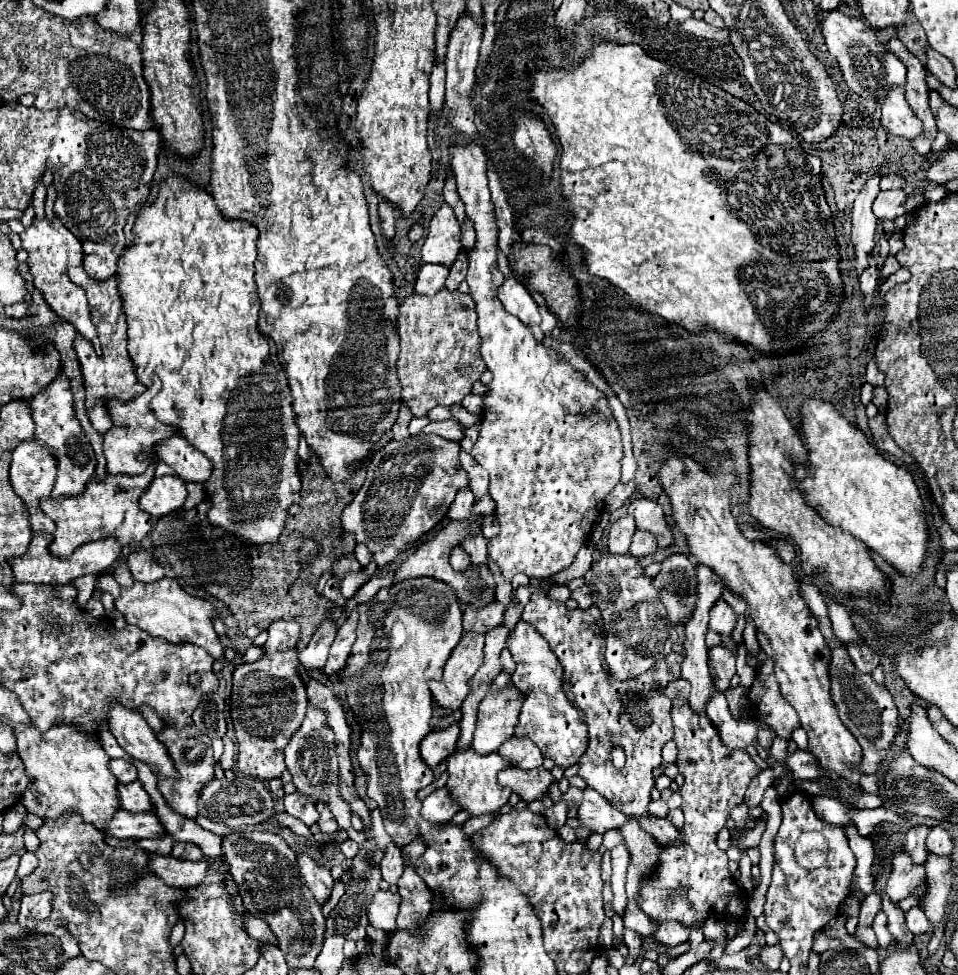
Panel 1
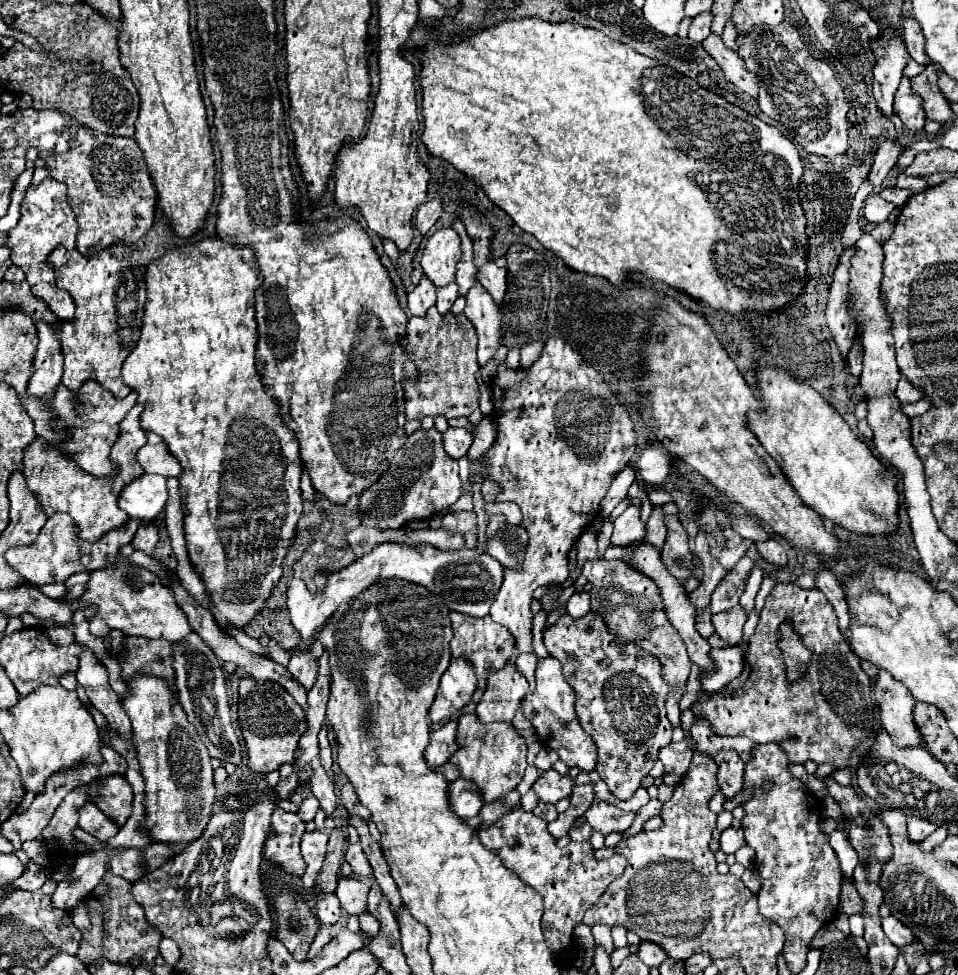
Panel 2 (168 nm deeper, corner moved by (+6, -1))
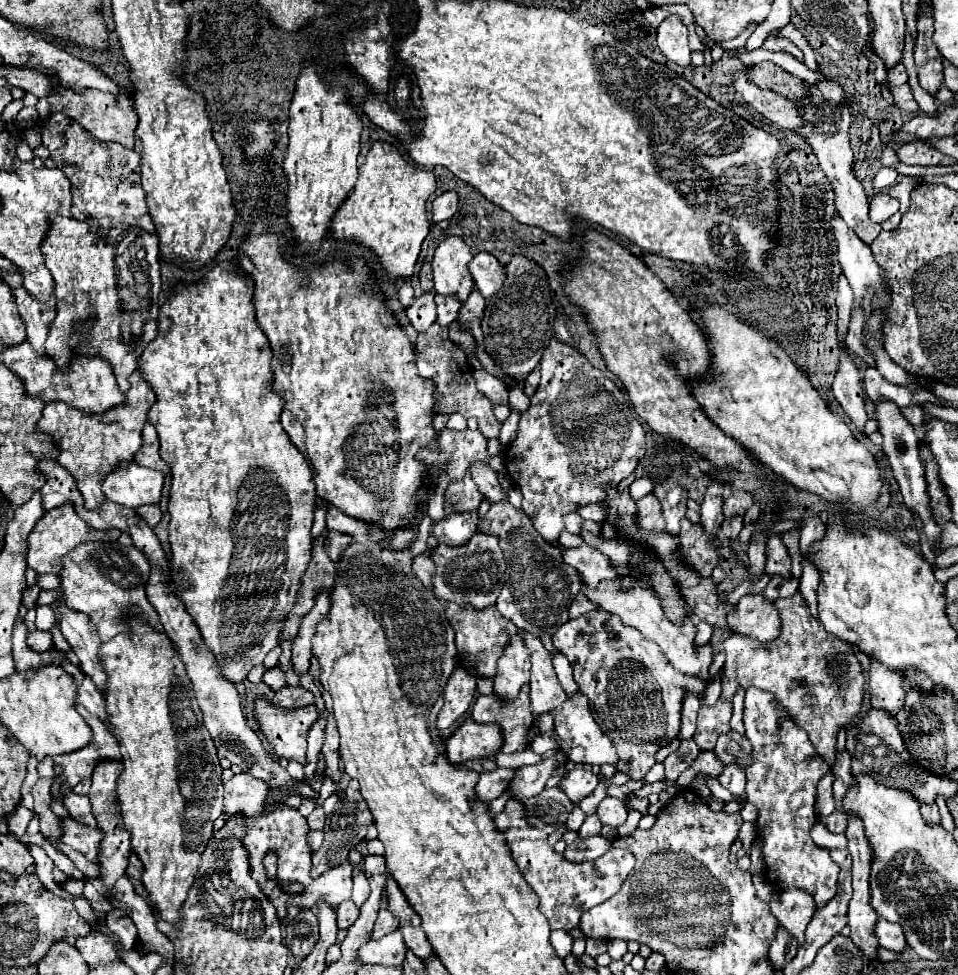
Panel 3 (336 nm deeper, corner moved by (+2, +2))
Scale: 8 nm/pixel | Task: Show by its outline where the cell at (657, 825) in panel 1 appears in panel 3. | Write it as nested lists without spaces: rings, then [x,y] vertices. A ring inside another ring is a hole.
[[[605,797],[599,807],[597,807],[597,815],[601,819],[603,825],[609,825],[609,827],[619,827],[625,823],[627,819],[627,807],[623,801],[619,799],[613,799],[613,797]]]

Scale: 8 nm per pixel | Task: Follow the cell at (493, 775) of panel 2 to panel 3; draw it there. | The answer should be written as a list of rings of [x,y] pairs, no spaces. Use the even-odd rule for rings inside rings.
[[[523,685],[515,701],[503,701],[495,695],[481,695],[471,711],[477,723],[499,723],[503,729],[505,745],[503,753],[515,753],[525,749],[525,737],[533,725],[529,707],[529,685]]]

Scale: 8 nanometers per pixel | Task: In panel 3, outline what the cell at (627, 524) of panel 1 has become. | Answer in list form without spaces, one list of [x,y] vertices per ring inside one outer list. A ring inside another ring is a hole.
[[[653,493],[645,495],[637,501],[639,513],[635,515],[635,523],[641,531],[663,531],[663,515],[661,515],[661,503]]]

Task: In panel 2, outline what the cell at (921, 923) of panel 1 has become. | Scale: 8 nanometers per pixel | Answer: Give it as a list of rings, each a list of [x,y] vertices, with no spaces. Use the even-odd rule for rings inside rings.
[[[893,916],[883,918],[881,926],[883,926],[883,932],[887,934],[887,938],[889,938],[895,946],[899,946],[899,948],[903,948],[905,944],[911,944],[911,942],[915,940],[913,932],[911,932],[907,926],[903,926],[899,920],[895,920]]]

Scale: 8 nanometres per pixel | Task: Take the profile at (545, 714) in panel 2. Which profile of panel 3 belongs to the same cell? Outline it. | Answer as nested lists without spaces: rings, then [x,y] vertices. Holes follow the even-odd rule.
[[[583,693],[569,697],[563,707],[557,707],[555,711],[551,711],[551,715],[555,717],[555,733],[561,737],[561,751],[575,763],[579,765],[615,765],[617,763],[617,751],[611,739],[607,739],[607,735],[601,731],[601,727],[595,723],[591,711],[589,711],[589,703],[583,697]]]

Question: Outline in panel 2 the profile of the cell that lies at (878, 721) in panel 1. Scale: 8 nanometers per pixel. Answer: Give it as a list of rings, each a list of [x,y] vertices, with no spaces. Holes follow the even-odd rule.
[[[777,584],[765,600],[765,608],[761,610],[761,620],[755,628],[755,634],[749,640],[749,648],[745,652],[745,666],[739,678],[731,680],[725,688],[705,698],[703,702],[693,706],[695,716],[705,716],[715,734],[719,736],[749,736],[757,744],[777,742],[789,756],[791,762],[803,764],[805,760],[813,760],[817,764],[831,764],[835,770],[849,766],[851,754],[861,744],[861,738],[855,738],[847,728],[875,728],[875,704],[871,702],[871,680],[863,672],[859,658],[845,642],[843,634],[837,626],[837,616],[833,606],[827,602],[821,590],[803,590],[797,584]],[[791,618],[795,624],[795,632],[801,634],[805,646],[813,652],[813,660],[807,668],[805,678],[795,684],[787,684],[785,666],[781,660],[781,650],[777,648],[779,624]]]

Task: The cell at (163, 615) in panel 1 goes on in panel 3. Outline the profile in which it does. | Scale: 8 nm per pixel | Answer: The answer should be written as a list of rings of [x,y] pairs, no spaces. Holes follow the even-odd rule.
[[[117,541],[79,543],[77,551],[63,559],[63,571],[59,573],[67,607],[73,607],[73,611],[79,613],[87,613],[87,617],[95,623],[97,635],[103,643],[113,639],[117,633],[127,631],[125,619],[129,617],[131,607],[139,607],[153,627],[159,623],[159,617],[145,595],[147,577],[147,557],[137,547],[125,547]]]

